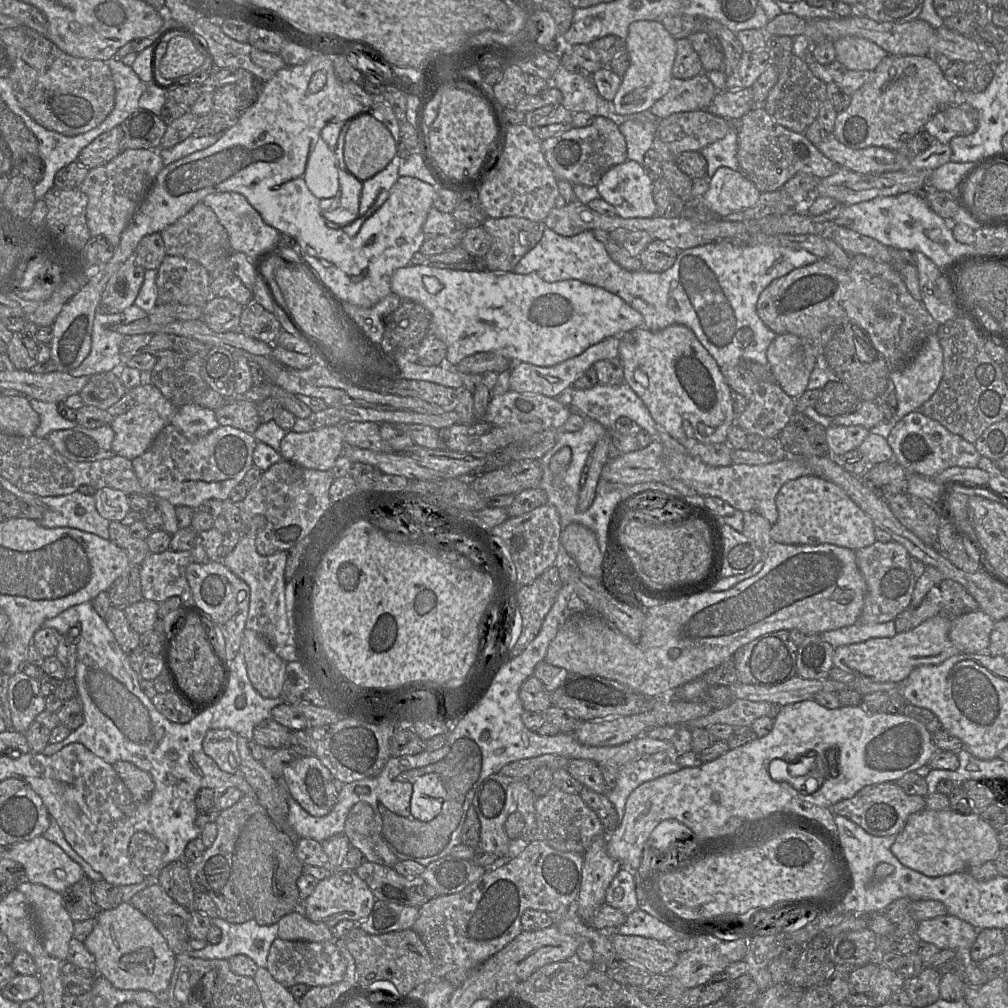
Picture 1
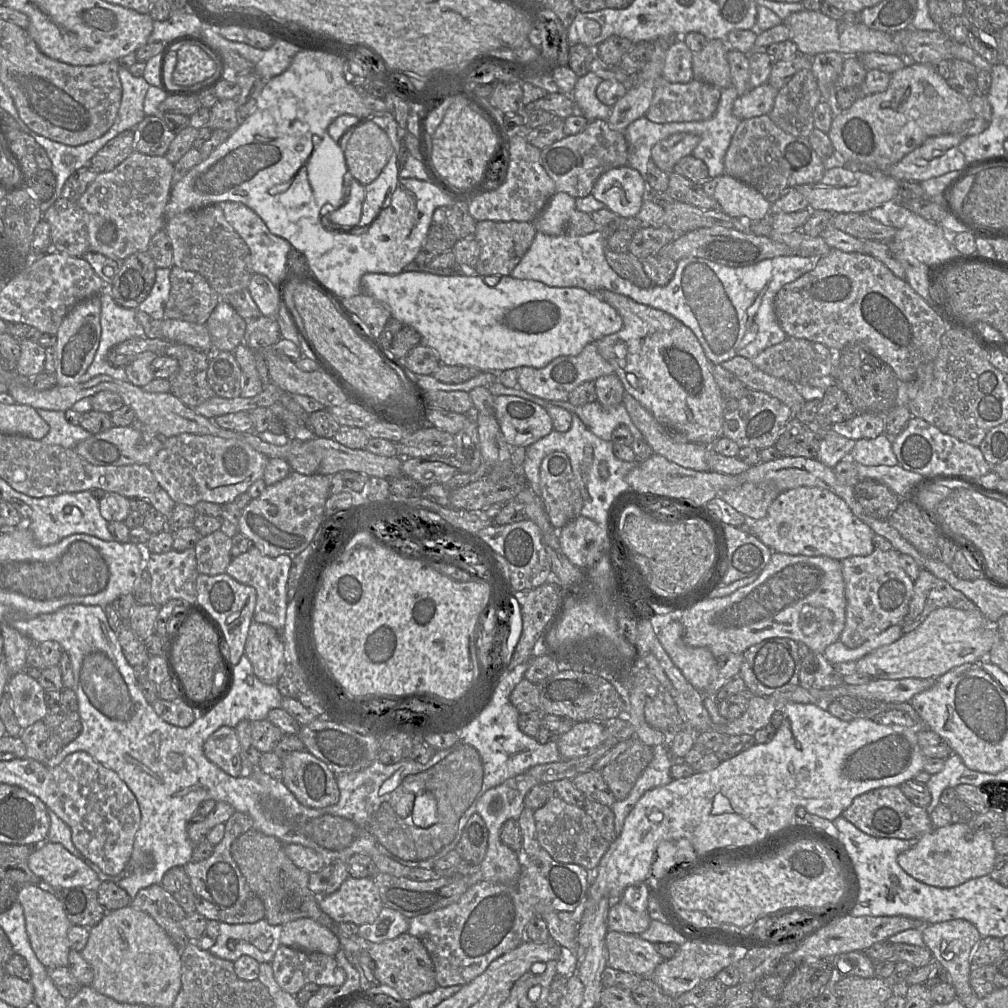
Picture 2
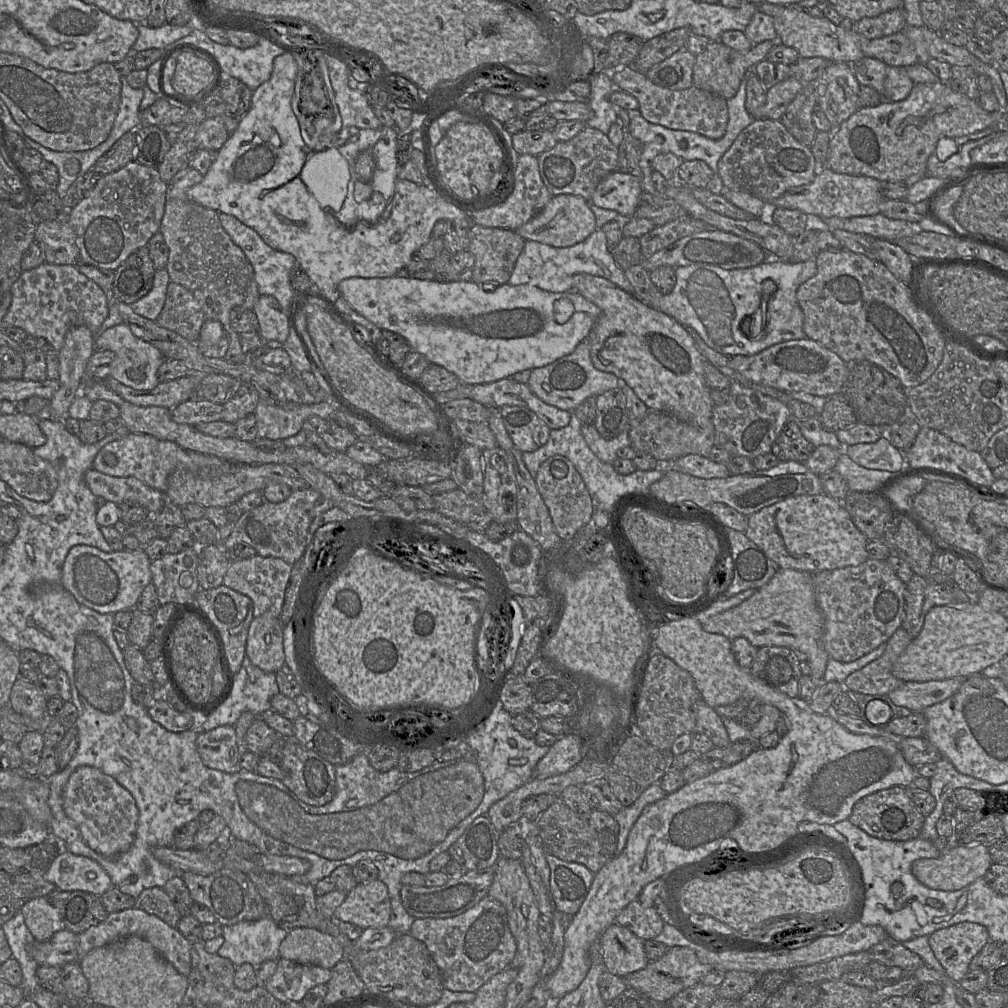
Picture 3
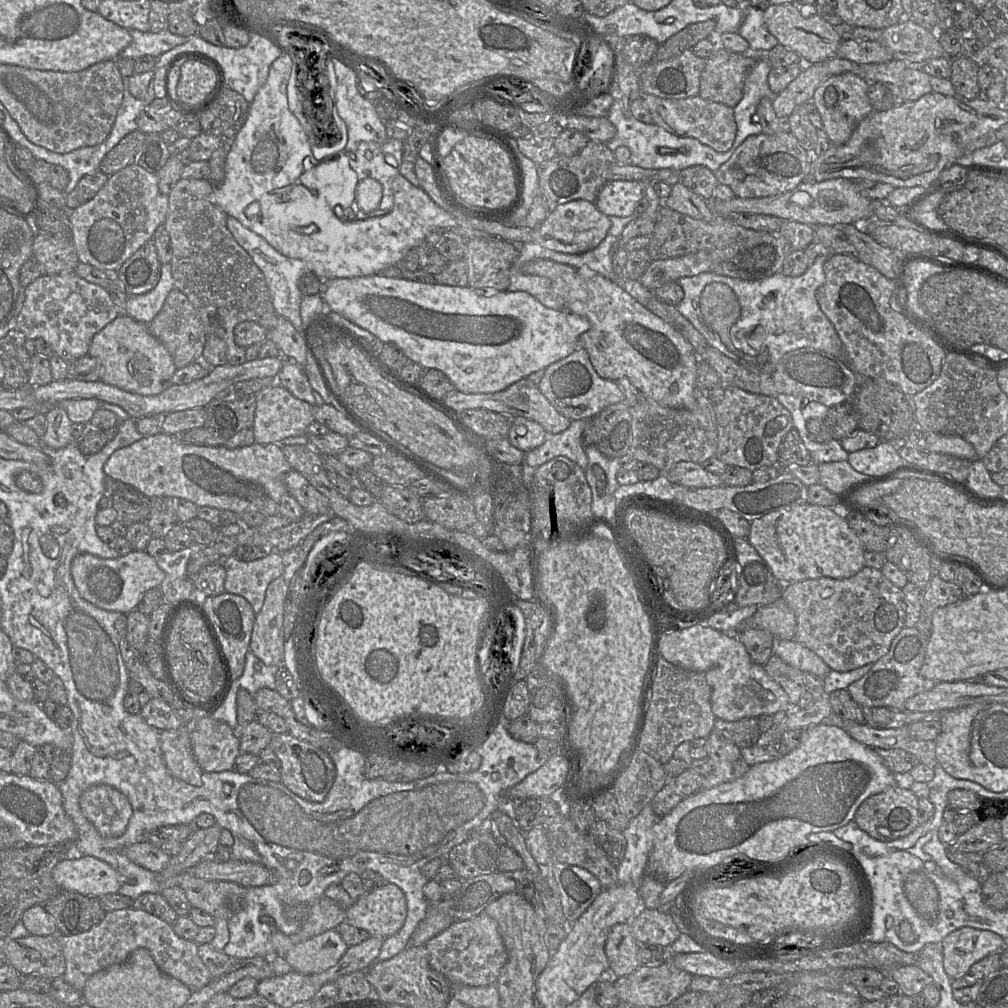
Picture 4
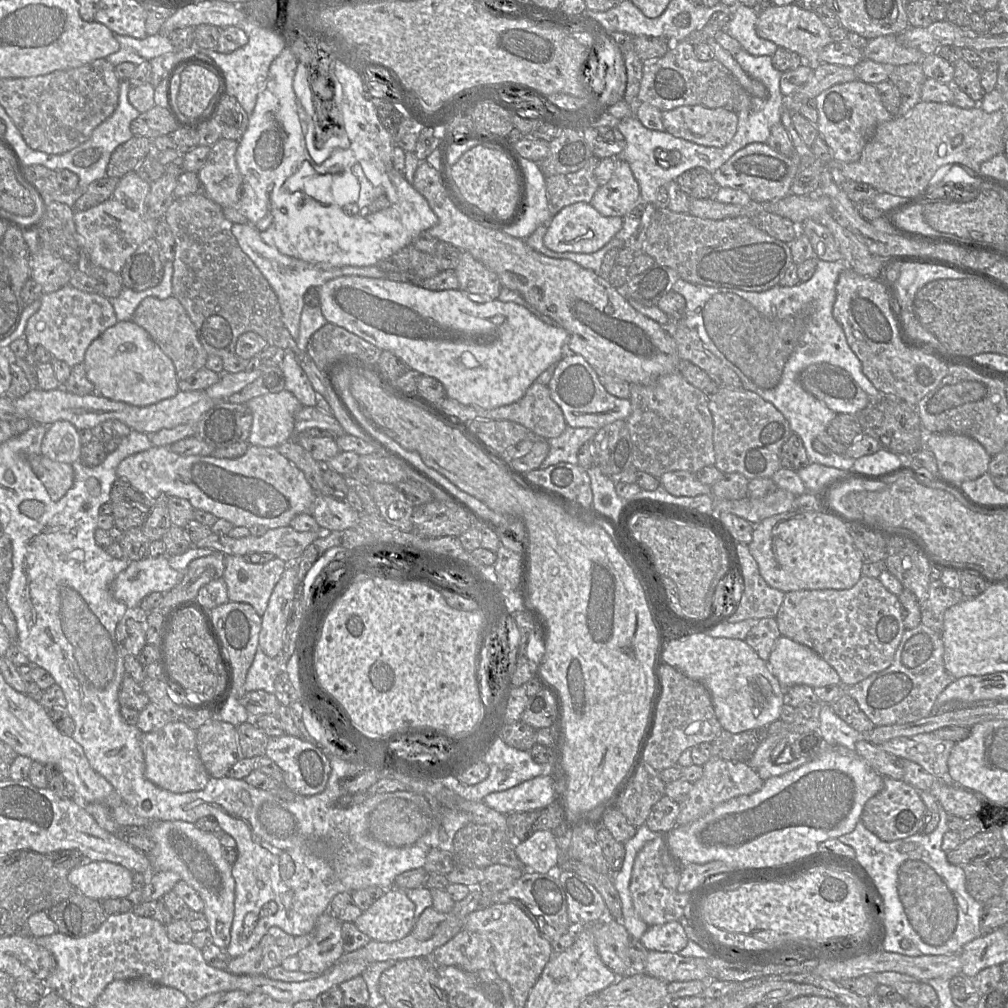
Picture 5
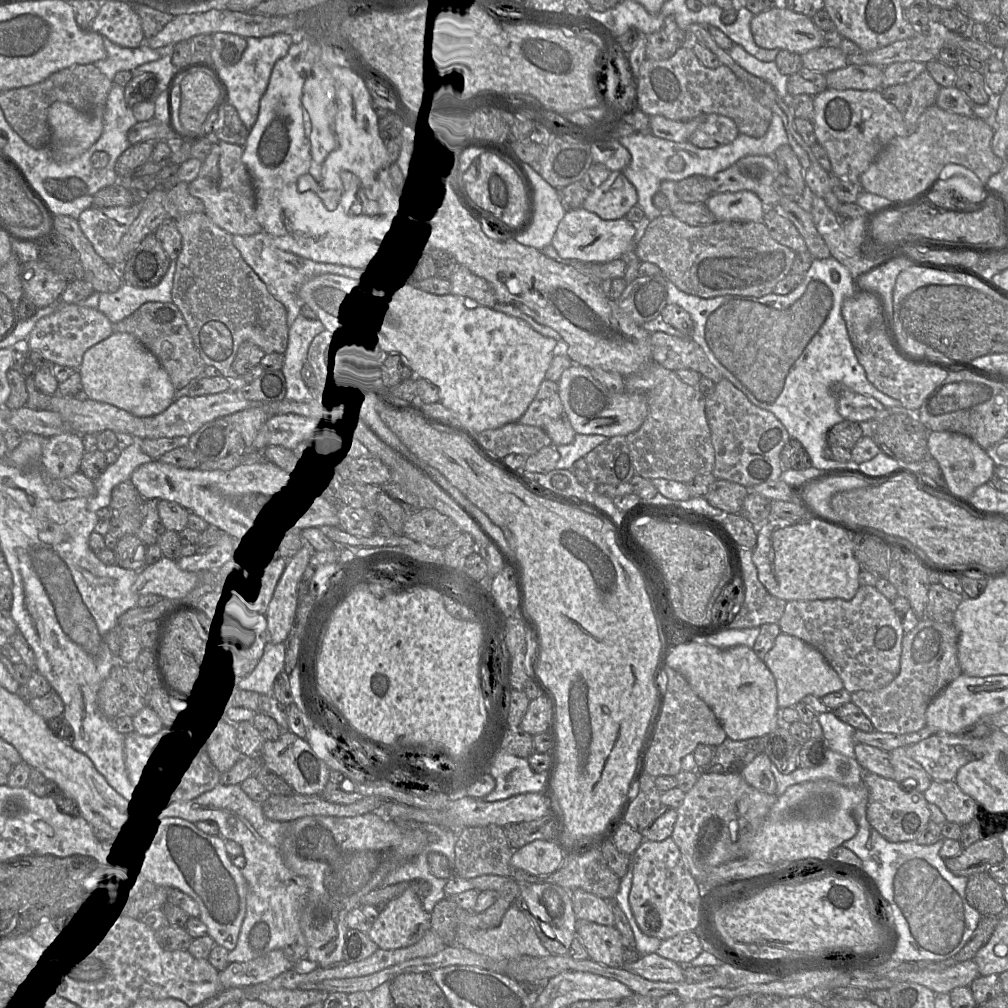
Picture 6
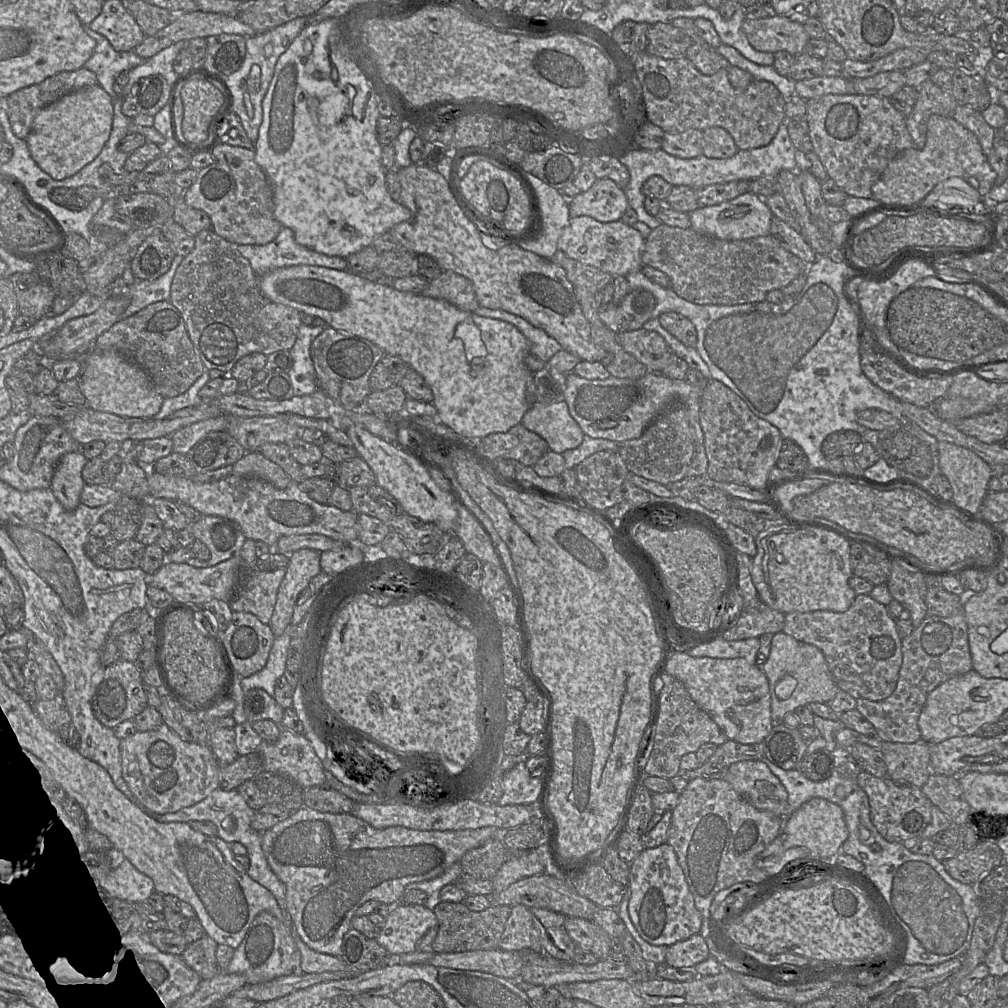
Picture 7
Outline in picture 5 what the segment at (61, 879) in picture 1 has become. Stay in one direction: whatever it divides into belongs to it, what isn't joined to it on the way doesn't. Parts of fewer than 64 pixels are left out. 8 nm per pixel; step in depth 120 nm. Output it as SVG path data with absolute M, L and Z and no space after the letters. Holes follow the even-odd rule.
M84 861L68 874L69 883L86 897L127 898L136 887L136 874L107 861Z

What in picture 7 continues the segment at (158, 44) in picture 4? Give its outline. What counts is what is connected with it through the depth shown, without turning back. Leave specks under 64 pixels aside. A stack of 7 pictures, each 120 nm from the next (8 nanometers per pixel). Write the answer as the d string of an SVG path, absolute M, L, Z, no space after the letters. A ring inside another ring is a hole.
M83 25L83 29L96 41L94 53L83 67L96 74L97 81L106 92L113 93L116 77L123 71L132 70L145 60L134 51L116 51L103 35L91 30L89 25Z

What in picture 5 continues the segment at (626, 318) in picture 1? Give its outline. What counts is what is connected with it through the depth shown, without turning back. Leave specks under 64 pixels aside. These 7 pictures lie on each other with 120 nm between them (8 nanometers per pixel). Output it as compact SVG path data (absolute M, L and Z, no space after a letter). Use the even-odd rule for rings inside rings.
M340 276L326 281L319 287L320 309L326 322L343 327L349 332L365 339L381 350L387 350L401 359L405 365L420 375L433 377L441 382L445 389L445 395L464 405L477 406L483 409L493 409L512 404L521 399L527 389L536 382L539 375L550 365L557 364L563 357L562 347L569 342L569 333L561 326L552 326L544 323L533 315L525 307L513 302L502 302L494 299L486 302L478 302L470 298L469 294L462 290L432 291L420 286L391 281L388 279L370 278L366 276Z

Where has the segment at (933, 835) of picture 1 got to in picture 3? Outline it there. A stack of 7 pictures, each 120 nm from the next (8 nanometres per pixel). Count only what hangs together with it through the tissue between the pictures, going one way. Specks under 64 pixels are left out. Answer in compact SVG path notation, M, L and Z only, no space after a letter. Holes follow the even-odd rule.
M955 835L950 846L937 858L920 858L912 863L912 873L926 887L940 891L960 890L979 878L983 878L992 865L989 847L985 844L964 845L955 842Z

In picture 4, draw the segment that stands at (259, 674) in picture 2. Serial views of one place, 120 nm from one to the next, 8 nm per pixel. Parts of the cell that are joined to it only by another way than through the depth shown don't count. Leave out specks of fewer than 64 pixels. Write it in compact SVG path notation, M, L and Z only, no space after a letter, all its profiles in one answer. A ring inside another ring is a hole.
M280 576L266 590L264 604L255 616L249 650L267 666L284 666L284 608L287 597L287 582Z

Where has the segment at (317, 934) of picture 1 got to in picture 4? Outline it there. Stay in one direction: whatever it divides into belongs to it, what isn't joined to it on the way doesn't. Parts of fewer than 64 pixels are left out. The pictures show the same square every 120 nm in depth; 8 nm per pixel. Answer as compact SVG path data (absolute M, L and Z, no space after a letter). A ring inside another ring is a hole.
M331 929L295 945L285 959L294 971L318 974L336 965L348 947L337 929Z

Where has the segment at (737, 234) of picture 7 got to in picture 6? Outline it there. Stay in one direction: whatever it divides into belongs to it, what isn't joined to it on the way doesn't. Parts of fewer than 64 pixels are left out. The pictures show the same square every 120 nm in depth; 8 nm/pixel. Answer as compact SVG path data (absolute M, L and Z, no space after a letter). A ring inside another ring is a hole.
M747 190L712 194L705 204L717 221L763 222L766 209L761 199Z

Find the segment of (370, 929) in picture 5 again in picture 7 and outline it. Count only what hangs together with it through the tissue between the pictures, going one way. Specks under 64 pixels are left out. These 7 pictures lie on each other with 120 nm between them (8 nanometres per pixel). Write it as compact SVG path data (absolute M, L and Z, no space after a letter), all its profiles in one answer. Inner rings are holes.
M397 903L375 940L390 955L431 950L438 926L435 913L425 905Z

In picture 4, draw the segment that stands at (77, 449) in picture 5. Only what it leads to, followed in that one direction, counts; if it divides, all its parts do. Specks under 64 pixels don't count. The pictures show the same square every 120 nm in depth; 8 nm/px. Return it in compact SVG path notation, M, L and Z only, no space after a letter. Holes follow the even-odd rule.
M54 406L45 416L46 432L42 437L44 446L50 449L60 449L75 441L72 435L73 422L63 408Z

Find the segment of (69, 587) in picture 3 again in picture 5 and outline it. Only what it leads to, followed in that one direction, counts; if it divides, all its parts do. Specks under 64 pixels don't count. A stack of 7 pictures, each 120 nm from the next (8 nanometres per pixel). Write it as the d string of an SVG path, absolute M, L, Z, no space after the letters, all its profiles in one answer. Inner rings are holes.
M149 556L137 561L130 561L127 568L123 570L113 581L111 585L111 592L113 596L120 602L124 603L129 610L137 610L141 600L148 594L153 592L166 593L174 588L181 580L181 573L174 570L168 561L168 556L160 556L151 558Z

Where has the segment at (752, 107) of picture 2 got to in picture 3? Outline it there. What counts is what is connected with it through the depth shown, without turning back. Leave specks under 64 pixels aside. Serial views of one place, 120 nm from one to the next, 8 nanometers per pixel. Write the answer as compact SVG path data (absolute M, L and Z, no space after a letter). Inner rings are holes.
M794 77L778 82L767 90L766 102L756 110L755 119L767 118L780 121L788 105L803 87L804 84Z

